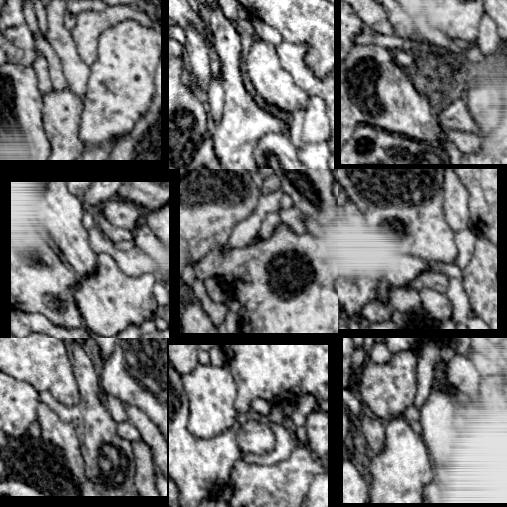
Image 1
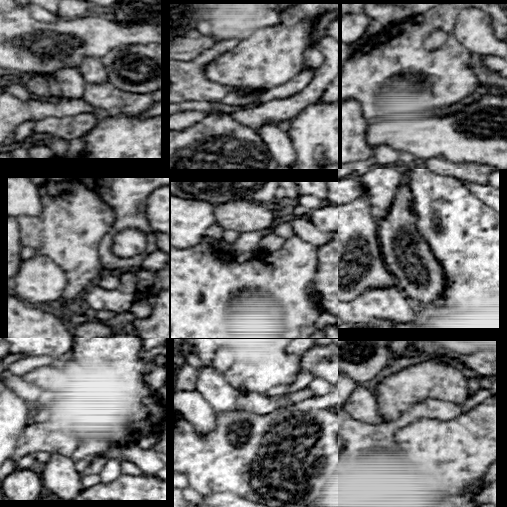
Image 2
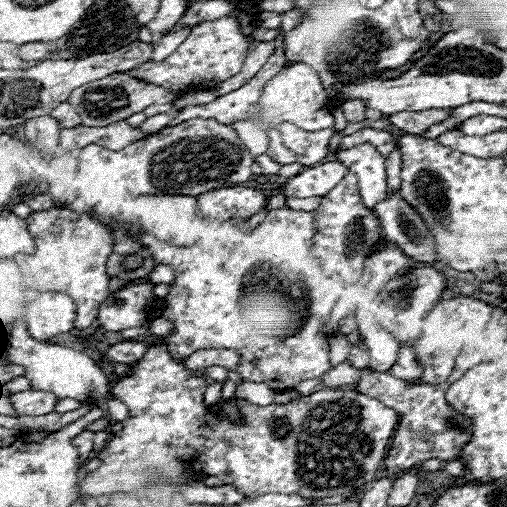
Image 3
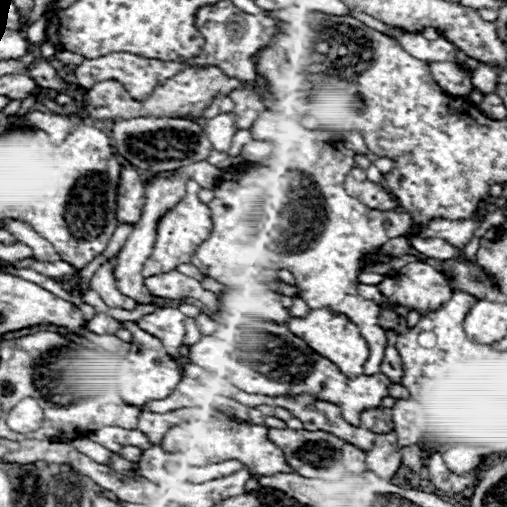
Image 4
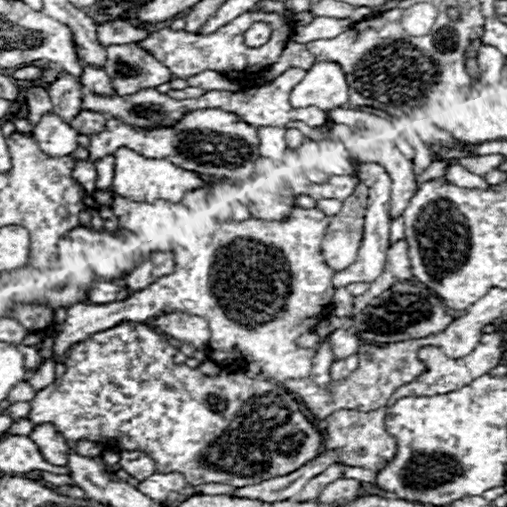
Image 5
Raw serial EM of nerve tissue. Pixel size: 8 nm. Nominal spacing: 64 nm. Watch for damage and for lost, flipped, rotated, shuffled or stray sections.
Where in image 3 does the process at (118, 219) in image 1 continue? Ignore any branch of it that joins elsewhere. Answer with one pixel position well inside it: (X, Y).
(369, 167)

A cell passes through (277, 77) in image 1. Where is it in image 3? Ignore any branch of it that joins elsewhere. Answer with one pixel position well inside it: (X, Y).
(438, 349)

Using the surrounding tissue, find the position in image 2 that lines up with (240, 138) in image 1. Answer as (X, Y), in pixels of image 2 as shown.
(389, 323)

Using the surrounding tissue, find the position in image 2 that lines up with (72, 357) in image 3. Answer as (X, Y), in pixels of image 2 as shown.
(51, 323)

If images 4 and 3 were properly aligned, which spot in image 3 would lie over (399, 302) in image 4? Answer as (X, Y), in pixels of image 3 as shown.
(134, 281)

